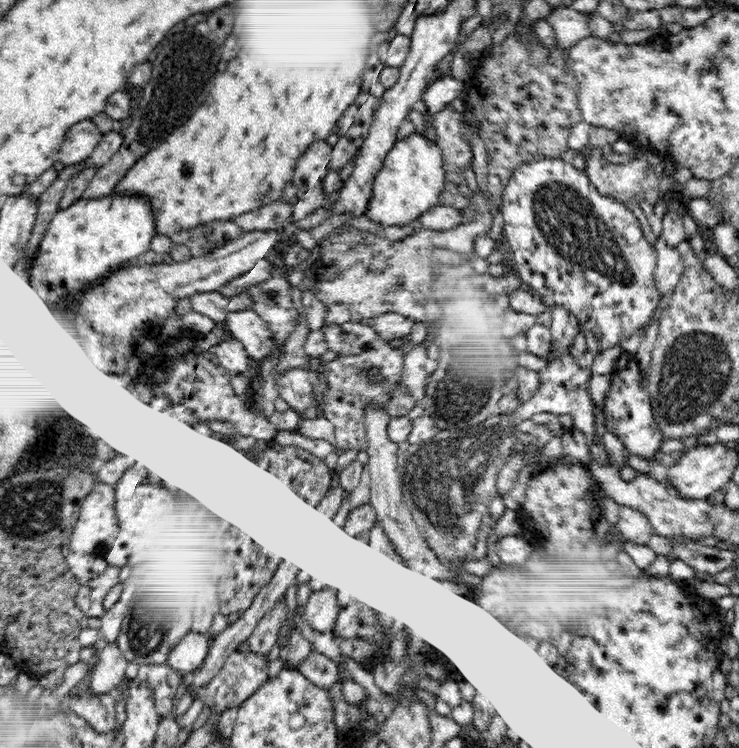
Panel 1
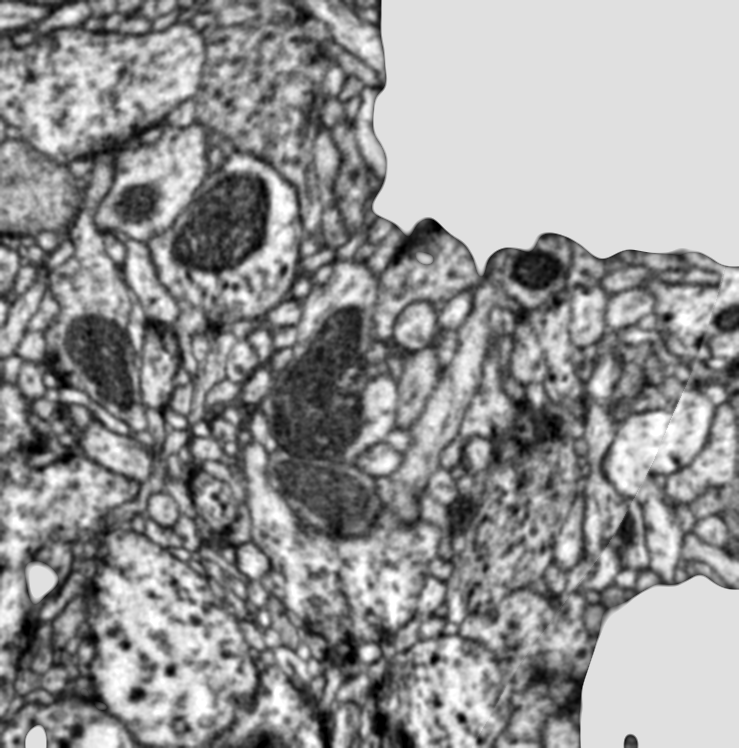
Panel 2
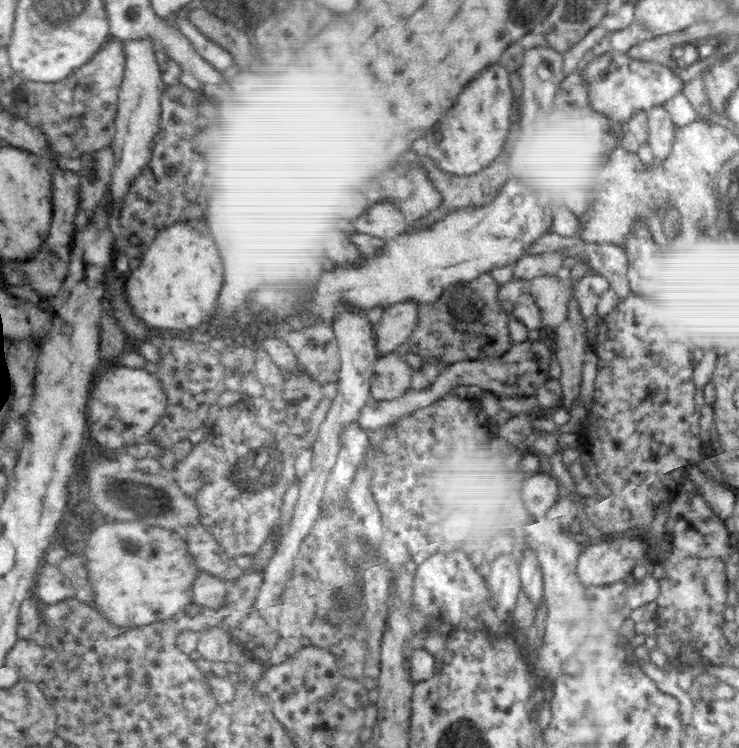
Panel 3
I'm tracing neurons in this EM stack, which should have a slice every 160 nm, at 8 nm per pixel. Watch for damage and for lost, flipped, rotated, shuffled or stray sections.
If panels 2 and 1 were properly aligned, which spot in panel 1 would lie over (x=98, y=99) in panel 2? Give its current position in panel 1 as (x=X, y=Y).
(x=677, y=105)

